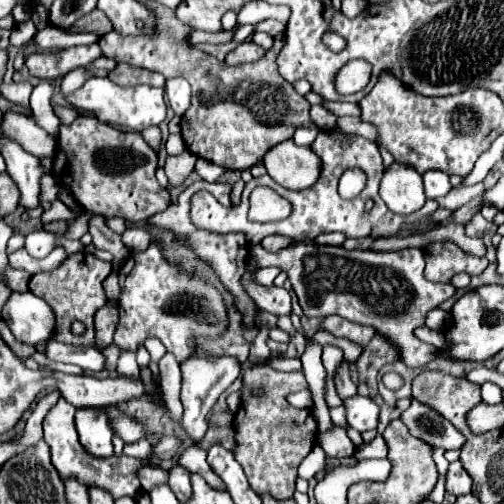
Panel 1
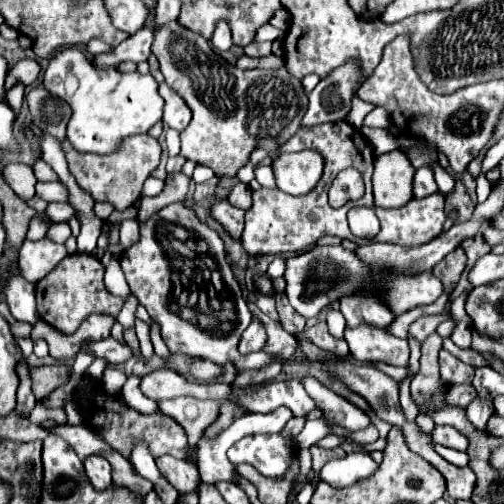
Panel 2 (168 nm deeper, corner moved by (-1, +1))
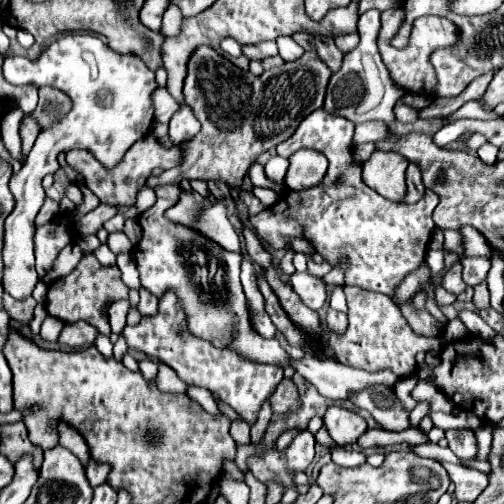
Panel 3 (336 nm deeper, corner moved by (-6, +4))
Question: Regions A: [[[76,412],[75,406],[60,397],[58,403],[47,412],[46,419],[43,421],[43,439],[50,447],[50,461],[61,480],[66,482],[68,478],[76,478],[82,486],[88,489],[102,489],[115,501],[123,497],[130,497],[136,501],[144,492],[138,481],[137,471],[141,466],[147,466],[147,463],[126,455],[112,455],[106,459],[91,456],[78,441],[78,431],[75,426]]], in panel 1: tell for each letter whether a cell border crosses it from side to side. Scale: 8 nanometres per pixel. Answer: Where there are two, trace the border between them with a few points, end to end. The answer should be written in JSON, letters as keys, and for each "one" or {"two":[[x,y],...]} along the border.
{"A":"one"}

